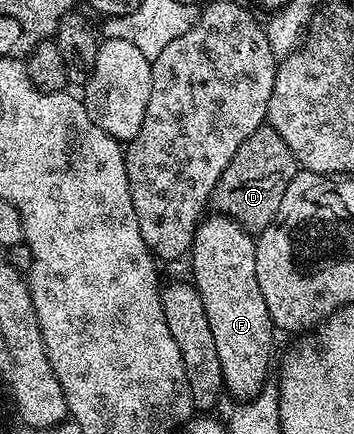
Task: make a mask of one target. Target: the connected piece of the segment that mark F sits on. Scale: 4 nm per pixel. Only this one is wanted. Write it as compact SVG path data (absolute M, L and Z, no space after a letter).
M213 213L196 229L191 258L190 278L198 296L202 296L206 320L210 320L210 332L214 332L225 391L239 403L248 402L260 394L269 381L274 335L266 299L262 297L262 288L258 288L256 238L228 215Z

